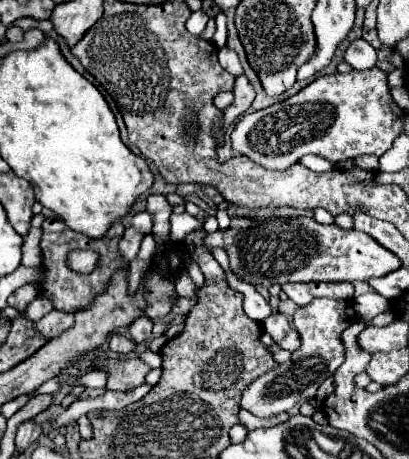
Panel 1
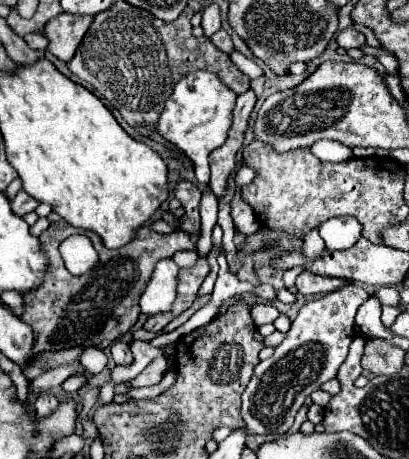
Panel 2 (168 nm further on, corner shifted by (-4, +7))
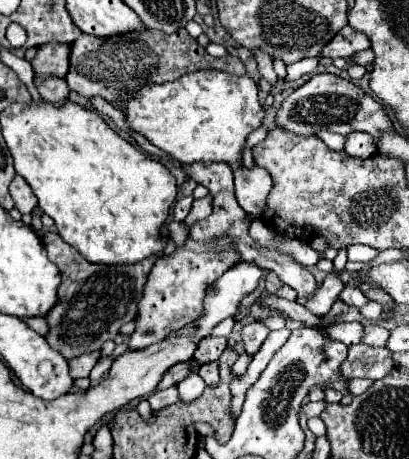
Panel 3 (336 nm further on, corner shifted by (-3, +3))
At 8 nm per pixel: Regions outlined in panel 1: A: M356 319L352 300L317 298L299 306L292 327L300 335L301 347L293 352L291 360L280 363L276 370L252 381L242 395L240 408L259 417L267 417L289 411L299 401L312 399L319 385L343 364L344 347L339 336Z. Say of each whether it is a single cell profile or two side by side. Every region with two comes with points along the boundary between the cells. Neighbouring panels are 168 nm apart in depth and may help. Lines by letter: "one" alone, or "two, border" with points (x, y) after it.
A: one

